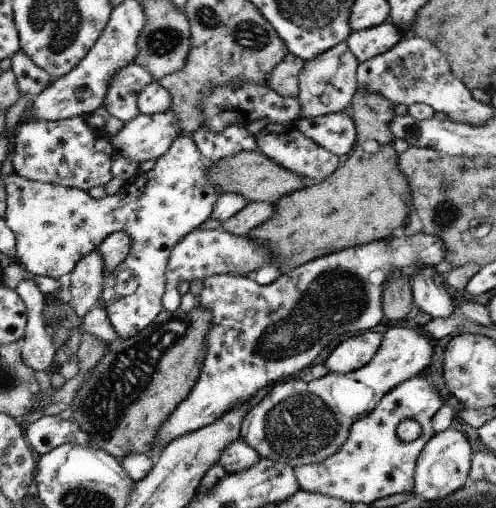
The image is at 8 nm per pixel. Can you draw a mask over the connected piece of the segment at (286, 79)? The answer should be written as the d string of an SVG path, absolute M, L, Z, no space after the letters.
M288 53L271 72L266 85L280 96L297 97L299 95L299 78L305 61Z

